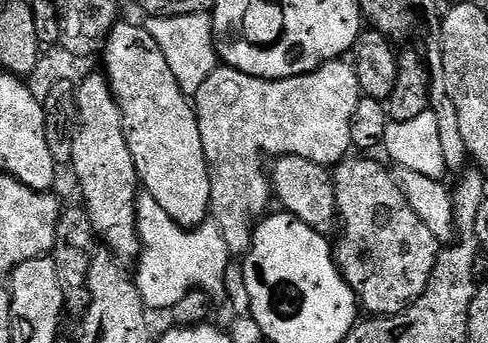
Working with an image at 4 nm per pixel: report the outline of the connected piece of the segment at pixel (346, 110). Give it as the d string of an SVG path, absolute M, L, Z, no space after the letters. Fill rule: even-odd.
M346 61L325 63L315 71L280 79L257 79L248 73L220 65L211 73L208 81L200 85L192 97L192 106L198 116L204 157L210 166L209 218L220 229L220 237L224 237L224 245L228 245L231 256L242 257L250 250L256 221L267 214L266 206L272 203L272 188L267 168L262 168L262 155L295 155L323 165L341 163L352 151L350 126L359 98L358 78L353 66Z

